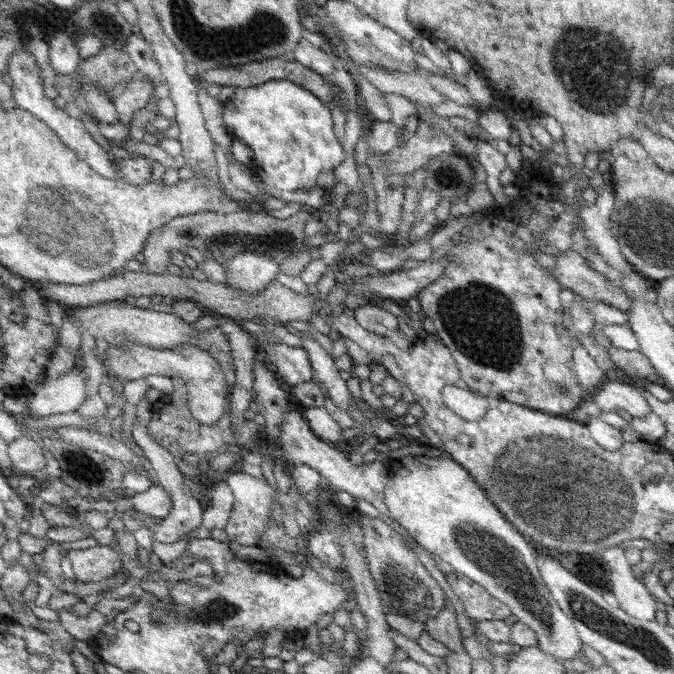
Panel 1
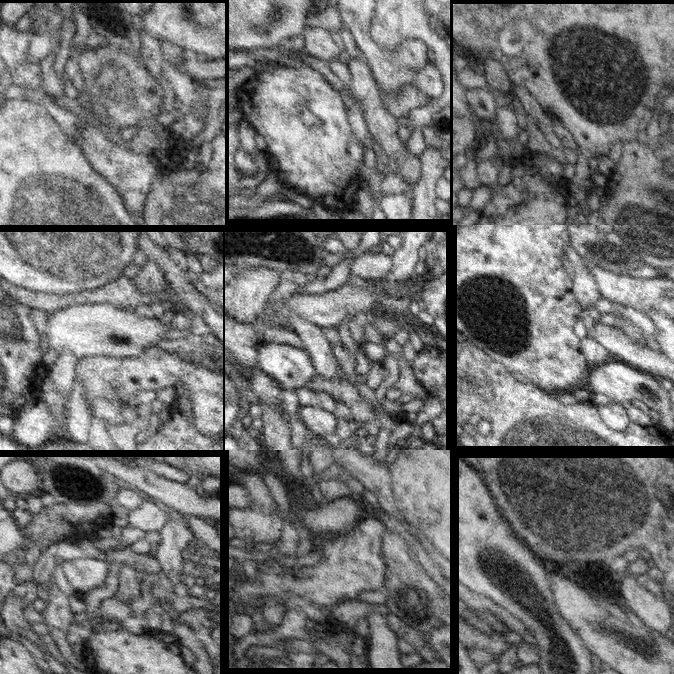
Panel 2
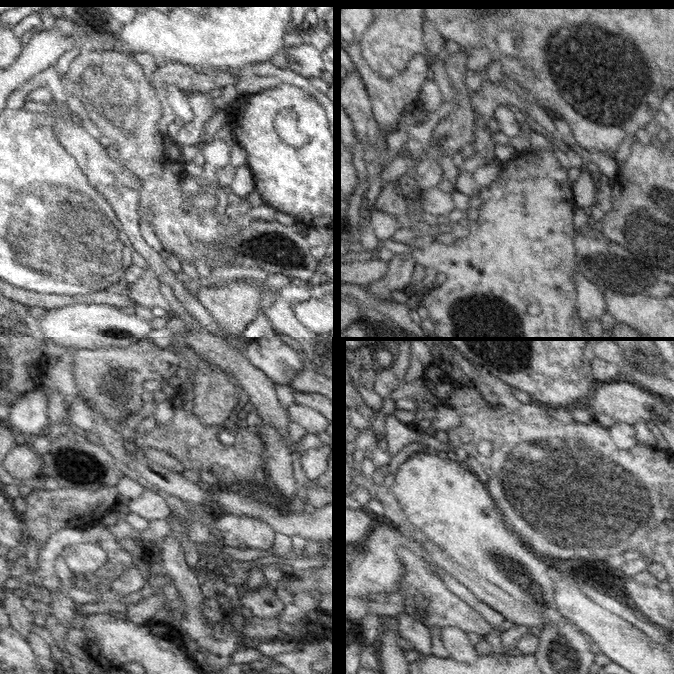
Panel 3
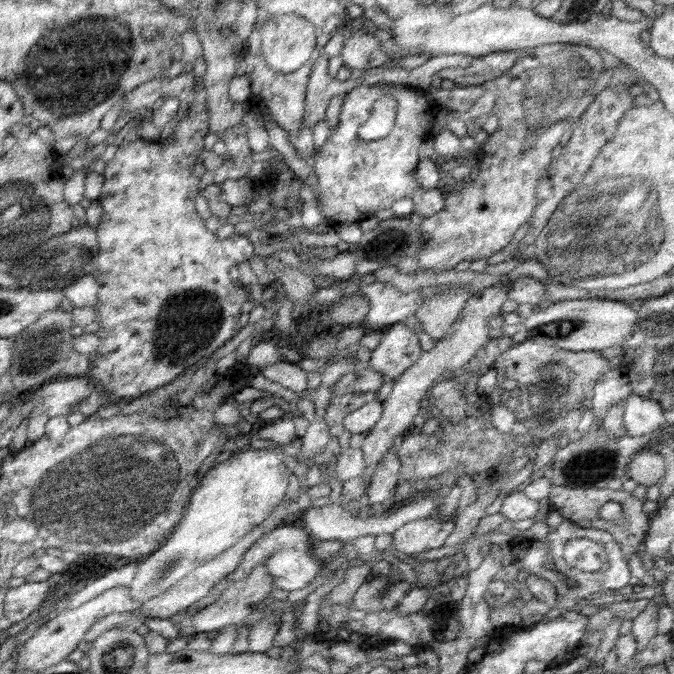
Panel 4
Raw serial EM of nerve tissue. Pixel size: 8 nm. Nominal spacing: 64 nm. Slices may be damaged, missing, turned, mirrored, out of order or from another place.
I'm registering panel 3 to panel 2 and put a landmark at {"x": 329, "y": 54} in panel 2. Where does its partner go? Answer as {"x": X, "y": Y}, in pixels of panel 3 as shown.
{"x": 314, "y": 72}

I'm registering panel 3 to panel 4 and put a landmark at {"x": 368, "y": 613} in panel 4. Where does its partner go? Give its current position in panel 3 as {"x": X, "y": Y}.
{"x": 300, "y": 613}

